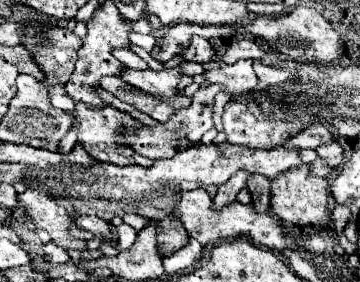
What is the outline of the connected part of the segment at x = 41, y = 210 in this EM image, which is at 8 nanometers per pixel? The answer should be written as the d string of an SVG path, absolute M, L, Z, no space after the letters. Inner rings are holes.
M17 194L19 206L27 210L27 216L35 222L37 228L49 232L51 242L69 250L69 248L79 248L85 250L83 242L71 240L67 236L67 230L75 226L75 218L67 214L67 210L59 208L53 198L45 194Z

